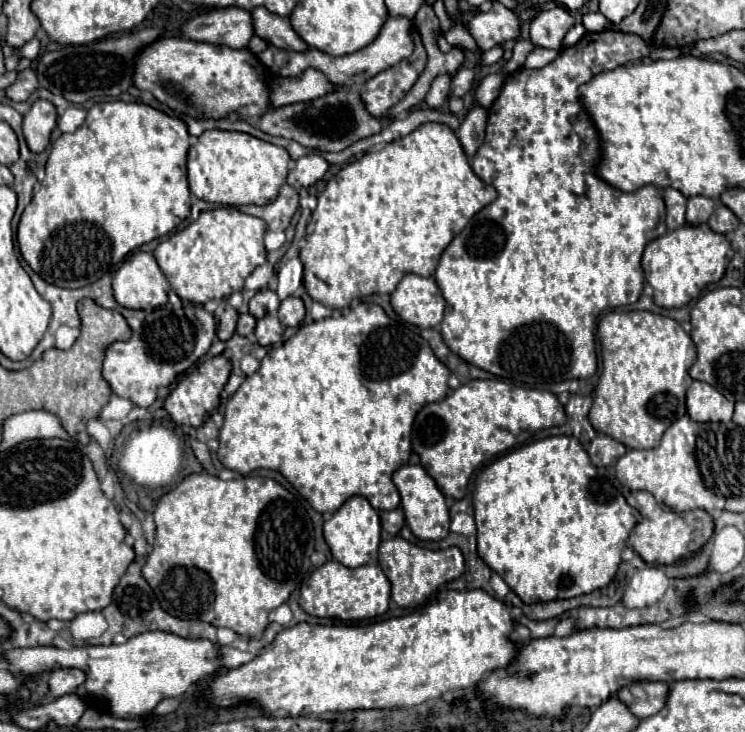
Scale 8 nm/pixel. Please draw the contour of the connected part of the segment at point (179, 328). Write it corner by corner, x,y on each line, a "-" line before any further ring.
159,307
145,317
143,329
131,335
129,341
117,341
107,347
103,361
103,377
111,391
123,399
133,401
137,407
149,407
159,387
169,387
183,371
193,367
211,347
215,339
215,321
207,313
207,321
201,323
201,339
197,341
197,327
183,323
169,307

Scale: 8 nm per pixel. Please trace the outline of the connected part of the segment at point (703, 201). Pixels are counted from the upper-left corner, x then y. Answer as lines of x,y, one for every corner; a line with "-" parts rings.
691,197
687,201
687,223
689,225
699,225
709,219
709,215
715,211
715,201
709,197

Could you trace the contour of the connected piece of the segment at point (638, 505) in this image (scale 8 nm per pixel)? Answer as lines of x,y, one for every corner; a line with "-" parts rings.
647,491
632,492
626,497
626,500
643,517
641,523
635,525
635,529
631,531
627,543
649,565
653,565
653,563
675,565
681,559
687,559
695,551
699,551
709,541
709,537
713,535
715,523
713,523
713,517
707,511
693,509
693,511
685,511
685,513
677,515
677,513
657,505
653,495
647,493

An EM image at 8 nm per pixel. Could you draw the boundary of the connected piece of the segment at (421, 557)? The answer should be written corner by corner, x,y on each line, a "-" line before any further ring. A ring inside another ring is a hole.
393,537
379,545
379,565
391,583
391,599
403,609
415,609
423,605
437,591
437,587
457,579
465,571
463,553
457,547
445,549
445,557
441,557
439,551
417,547
401,537

